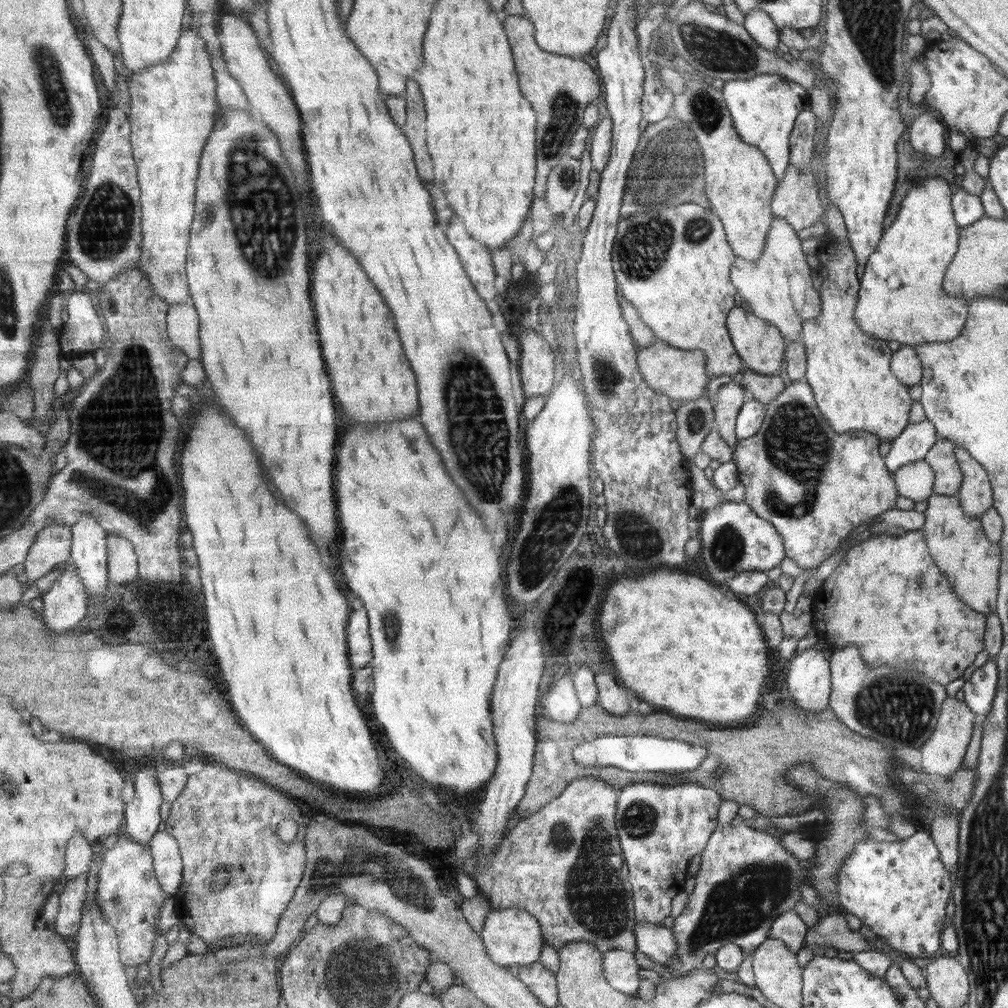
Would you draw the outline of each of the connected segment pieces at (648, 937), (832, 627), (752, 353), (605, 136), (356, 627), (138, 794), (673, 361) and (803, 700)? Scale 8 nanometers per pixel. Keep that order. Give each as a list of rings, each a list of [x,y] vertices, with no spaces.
[[[643,921],[636,924],[635,932],[638,950],[657,963],[659,968],[668,966],[678,955],[679,945],[672,929]]]
[[[920,529],[914,531],[905,531],[902,536],[890,536],[888,533],[877,534],[870,537],[865,542],[855,544],[845,557],[841,559],[838,566],[825,578],[819,588],[815,590],[812,596],[812,626],[819,639],[829,641],[835,648],[840,649],[847,645],[853,645],[860,652],[861,658],[870,667],[877,665],[887,665],[888,667],[897,666],[898,669],[913,669],[924,674],[929,680],[945,686],[952,680],[961,677],[963,670],[971,665],[975,654],[984,648],[983,634],[985,630],[986,615],[980,612],[974,612],[966,604],[963,604],[956,594],[952,591],[952,586],[948,583],[946,576],[939,572],[932,558],[928,555],[927,547]]]
[[[738,305],[728,312],[727,329],[732,344],[740,354],[741,361],[744,361],[747,370],[761,375],[774,375],[779,368],[783,367],[784,338],[772,324],[753,316],[751,311],[743,310]]]
[[[610,115],[603,117],[591,137],[592,169],[602,173],[610,162],[614,143],[614,121]]]
[[[367,610],[353,611],[349,617],[348,626],[348,658],[355,670],[371,665],[374,659],[372,634],[370,633],[370,618]]]
[[[144,767],[137,772],[134,781],[134,797],[126,806],[125,833],[139,844],[147,847],[161,826],[161,804],[164,798],[157,780],[159,767]]]
[[[657,339],[651,346],[639,347],[639,369],[651,389],[679,403],[691,402],[705,396],[709,378],[705,372],[705,357],[700,350],[675,348],[664,340]]]
[[[810,645],[788,661],[785,688],[795,705],[814,713],[828,707],[830,672],[828,660],[817,645]]]

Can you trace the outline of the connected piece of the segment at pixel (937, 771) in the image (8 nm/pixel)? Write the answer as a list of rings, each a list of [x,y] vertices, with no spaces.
[[[945,697],[940,706],[940,714],[934,731],[918,748],[921,753],[920,768],[924,773],[948,777],[954,770],[957,770],[963,760],[963,754],[967,750],[975,716],[976,714],[973,714],[963,701],[959,701],[955,697]]]

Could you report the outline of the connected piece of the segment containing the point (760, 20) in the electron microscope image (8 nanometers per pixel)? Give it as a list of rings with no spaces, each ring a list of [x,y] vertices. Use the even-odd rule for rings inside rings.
[[[759,9],[743,15],[744,29],[747,34],[763,49],[775,50],[780,38],[778,28],[773,24],[767,14]]]

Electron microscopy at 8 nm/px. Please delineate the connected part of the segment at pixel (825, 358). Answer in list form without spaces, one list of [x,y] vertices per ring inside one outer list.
[[[847,240],[829,242],[825,262],[822,262],[825,278],[821,282],[818,295],[821,301],[819,316],[807,318],[801,323],[800,338],[805,353],[805,383],[811,393],[823,418],[829,422],[831,430],[837,434],[850,431],[864,431],[875,435],[880,441],[892,440],[899,435],[908,424],[911,399],[908,388],[899,384],[889,372],[889,358],[892,352],[887,347],[887,341],[871,338],[863,334],[854,319],[854,306],[857,300],[859,281],[855,275],[856,262],[852,248]]]

